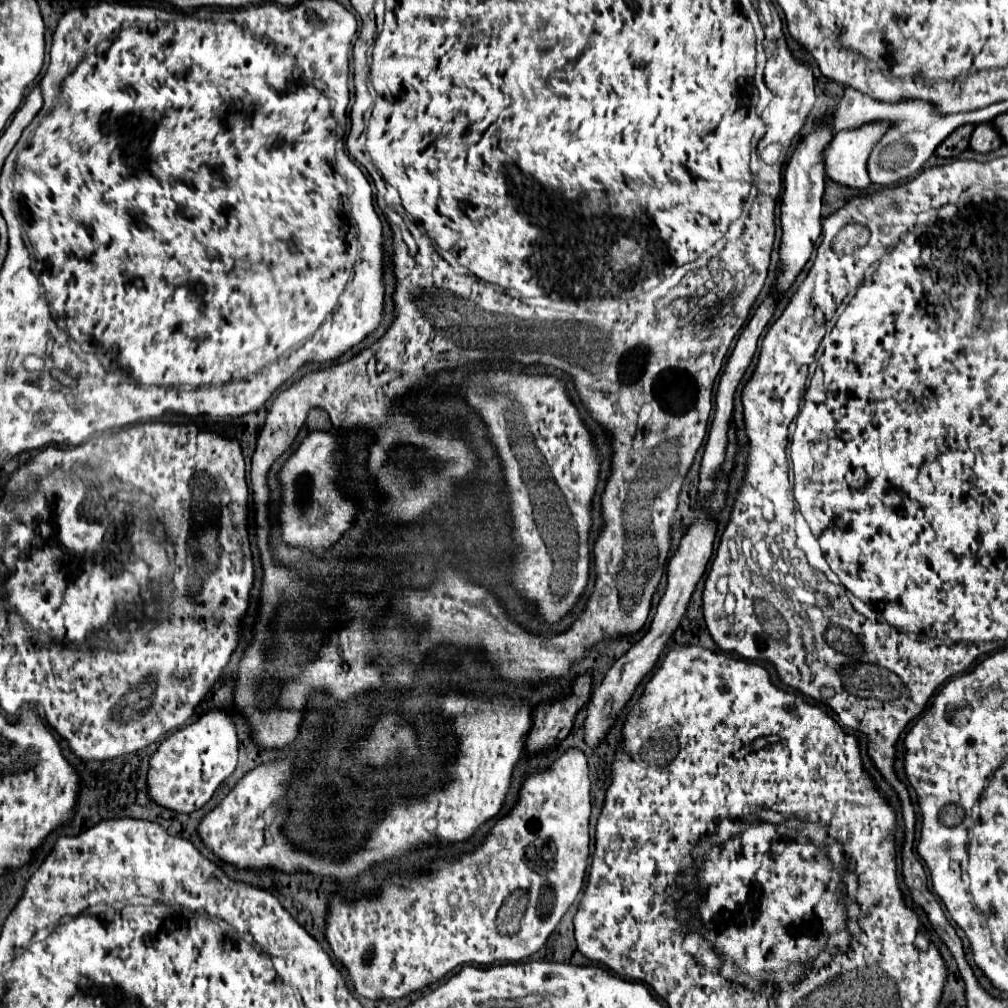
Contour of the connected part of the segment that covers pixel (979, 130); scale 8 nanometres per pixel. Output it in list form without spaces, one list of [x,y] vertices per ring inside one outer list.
[[[983,122],[983,124],[977,124],[973,136],[971,136],[971,148],[977,150],[977,152],[989,152],[989,150],[995,150],[1003,144],[997,128],[993,122]]]

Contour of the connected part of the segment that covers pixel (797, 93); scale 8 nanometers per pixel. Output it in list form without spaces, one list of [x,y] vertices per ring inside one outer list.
[[[769,24],[769,26],[763,26],[763,28],[765,28],[765,56],[767,56],[765,84],[773,92],[773,100],[769,102],[769,106],[763,112],[763,124],[765,124],[767,132],[765,132],[763,140],[759,142],[759,148],[769,146],[771,142],[779,142],[783,148],[789,148],[793,136],[799,134],[799,130],[803,128],[805,118],[809,116],[816,99],[813,89],[813,70],[811,70],[809,62],[797,60],[793,56],[791,48],[785,40],[781,24]]]

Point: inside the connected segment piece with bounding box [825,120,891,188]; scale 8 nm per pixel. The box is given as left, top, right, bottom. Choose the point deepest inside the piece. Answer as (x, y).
(846, 160)

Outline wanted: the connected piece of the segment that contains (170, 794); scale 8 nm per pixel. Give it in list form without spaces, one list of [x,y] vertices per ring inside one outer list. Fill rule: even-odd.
[[[227,708],[209,710],[197,722],[171,734],[151,756],[147,772],[147,788],[151,800],[183,814],[201,808],[205,802],[209,802],[217,786],[233,774],[237,752],[239,736],[233,712]]]

